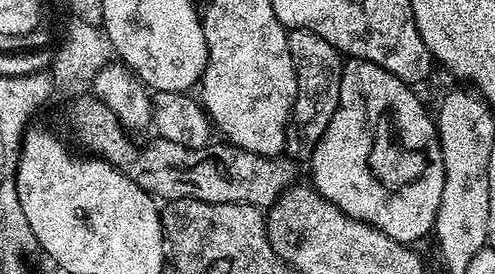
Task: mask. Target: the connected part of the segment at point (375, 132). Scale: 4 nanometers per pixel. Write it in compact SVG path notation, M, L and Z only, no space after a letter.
M346 58L341 69L339 105L335 109L335 117L331 117L327 133L323 133L319 145L315 145L311 160L311 186L314 191L343 209L343 213L387 233L387 237L395 241L410 245L434 230L444 183L443 153L440 151L437 123L413 91L416 90L410 84L371 61Z

